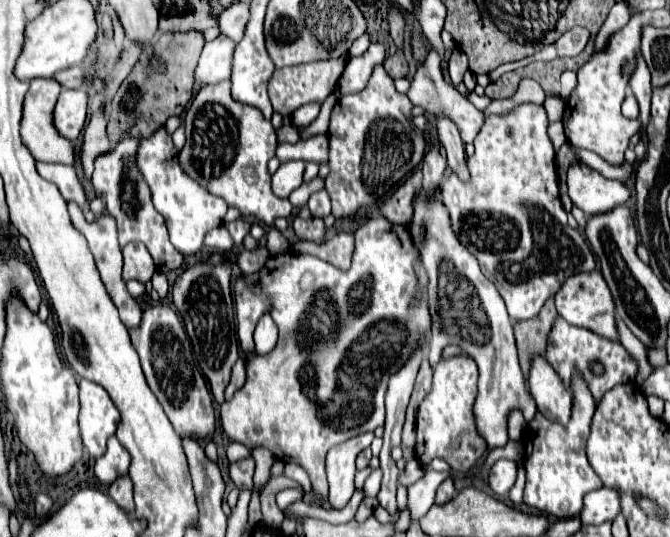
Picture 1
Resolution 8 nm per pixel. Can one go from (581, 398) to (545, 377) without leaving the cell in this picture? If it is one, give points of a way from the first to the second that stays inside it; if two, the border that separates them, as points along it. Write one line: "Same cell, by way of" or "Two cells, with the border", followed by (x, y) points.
Two cells, with the border (537, 411), (543, 413), (543, 415), (545, 417), (548, 417), (550, 420), (559, 422), (563, 425), (568, 424), (572, 409), (572, 393), (569, 387)

